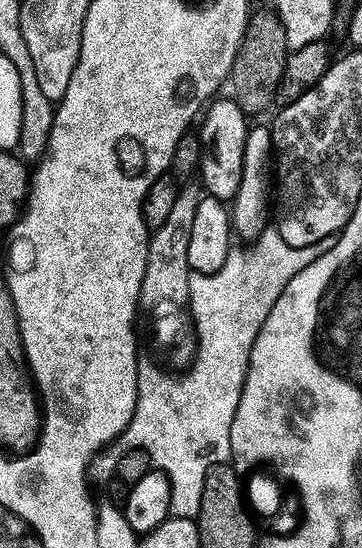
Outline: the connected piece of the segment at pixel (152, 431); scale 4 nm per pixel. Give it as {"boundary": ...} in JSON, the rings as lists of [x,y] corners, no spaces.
{"boundary":[[[275,226],[265,227],[264,232],[251,240],[249,251],[233,249],[226,257],[226,265],[213,275],[197,275],[189,277],[189,297],[187,306],[196,327],[199,347],[196,359],[183,373],[173,373],[165,369],[159,362],[141,358],[136,365],[138,377],[138,393],[136,408],[132,414],[130,425],[116,440],[117,452],[128,451],[131,447],[142,447],[147,452],[153,468],[164,474],[172,490],[169,499],[170,512],[177,519],[195,519],[200,512],[202,501],[202,485],[206,481],[206,473],[215,463],[226,463],[232,458],[230,449],[230,425],[234,421],[234,413],[238,409],[238,401],[242,397],[242,389],[248,372],[248,362],[254,341],[270,313],[274,309],[274,301],[282,297],[282,289],[290,285],[290,281],[310,261],[319,257],[321,248],[291,247],[282,241]]]}

